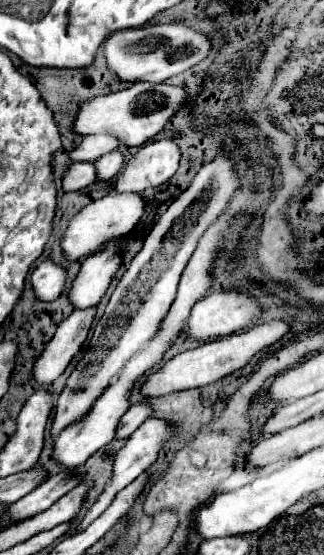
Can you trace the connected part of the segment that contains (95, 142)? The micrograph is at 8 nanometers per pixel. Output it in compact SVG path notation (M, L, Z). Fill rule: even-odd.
M99 134L99 136L85 136L83 142L79 144L79 148L75 148L73 152L69 152L73 156L75 162L93 162L97 158L101 158L107 152L113 152L121 146L121 142L113 136L107 134Z

